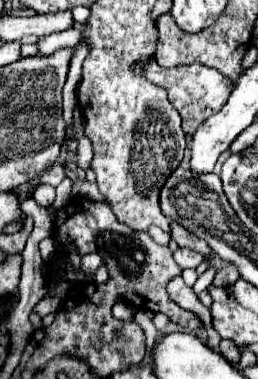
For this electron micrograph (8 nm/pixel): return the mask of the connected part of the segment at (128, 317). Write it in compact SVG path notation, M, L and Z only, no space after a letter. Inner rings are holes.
M116 302L112 308L112 314L114 314L114 318L124 320L124 322L132 322L132 320L134 320L134 312L132 312L130 306L124 304L124 302Z

